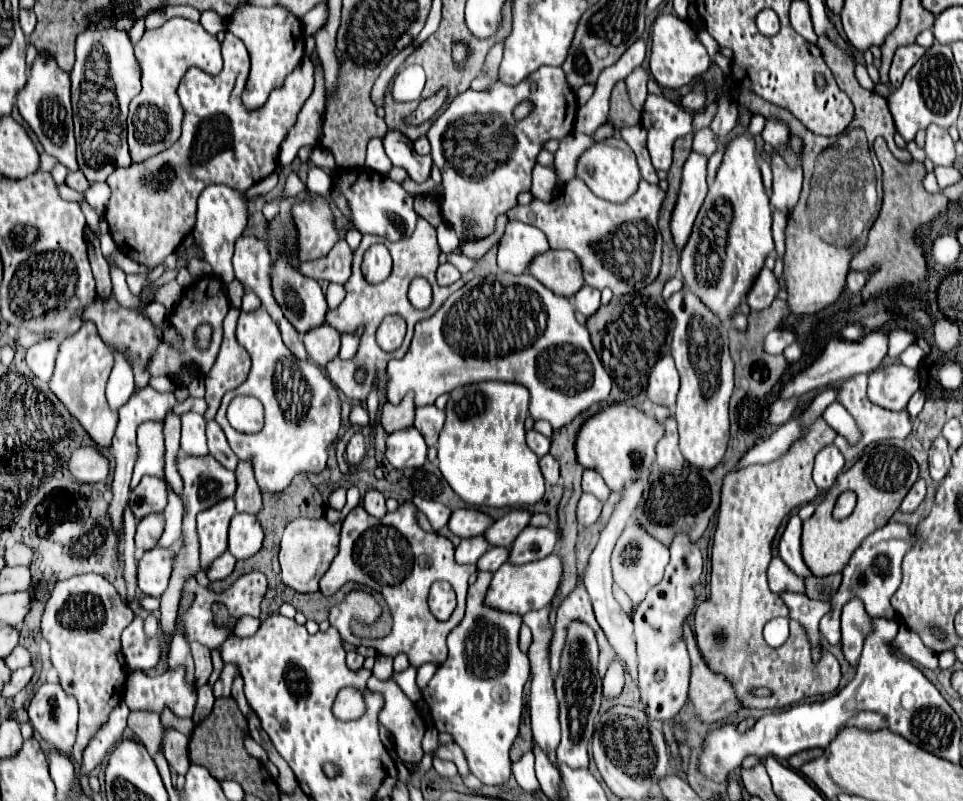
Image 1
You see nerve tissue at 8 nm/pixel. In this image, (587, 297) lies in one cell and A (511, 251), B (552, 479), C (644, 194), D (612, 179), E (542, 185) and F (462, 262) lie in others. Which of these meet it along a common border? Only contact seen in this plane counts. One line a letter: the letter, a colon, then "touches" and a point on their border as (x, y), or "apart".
A: apart
B: apart
C: touches (593, 287)
D: apart
E: apart
F: apart

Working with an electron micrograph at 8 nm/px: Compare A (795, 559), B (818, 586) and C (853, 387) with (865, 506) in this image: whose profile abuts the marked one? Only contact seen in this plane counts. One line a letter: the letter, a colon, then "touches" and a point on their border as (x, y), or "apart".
A: touches (800, 551)
B: touches (826, 575)
C: touches (867, 446)

